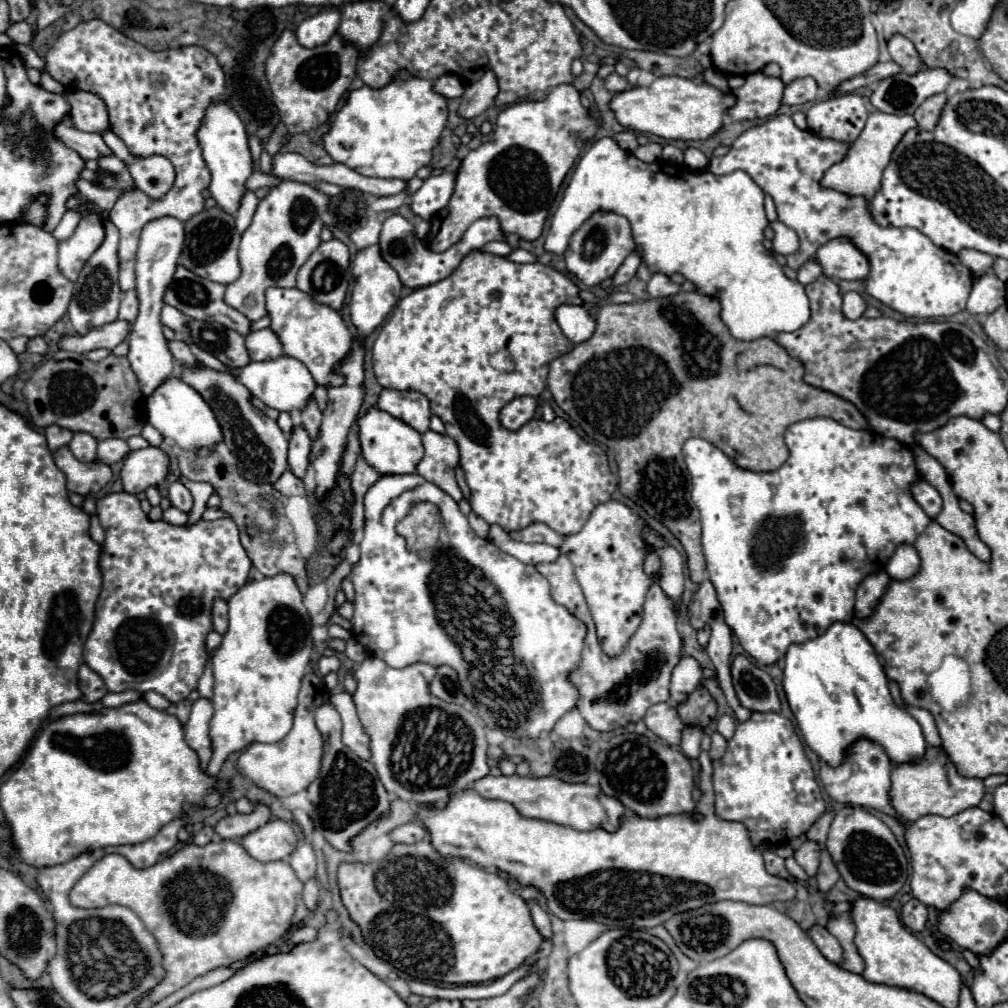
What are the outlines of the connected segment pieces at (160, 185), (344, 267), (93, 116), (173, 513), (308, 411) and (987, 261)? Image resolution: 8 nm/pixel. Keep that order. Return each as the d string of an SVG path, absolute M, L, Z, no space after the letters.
M108 132L102 138L112 148L112 152L128 166L130 176L144 194L148 194L154 200L160 200L172 188L176 172L172 162L168 162L168 158L164 156L138 158L130 154L130 150L124 146L124 142L120 142L120 138L116 138L114 132Z
M332 238L330 242L322 242L316 248L316 252L308 258L308 262L300 268L296 288L302 290L302 292L308 292L316 302L326 304L334 310L340 310L344 300L346 300L346 290L348 290L348 284L350 284L348 266L350 266L350 252L348 252L346 244L342 244L336 238Z
M74 90L72 94L66 94L66 100L72 106L70 122L74 128L82 132L94 132L94 134L104 134L112 130L108 108L98 94Z
M168 508L164 510L164 520L170 522L170 524L186 524L188 522L188 512L182 512L178 508Z
M312 398L312 400L308 402L308 406L302 410L300 420L302 420L302 426L304 426L304 430L308 432L308 436L310 436L310 438L316 438L316 436L318 436L318 430L320 430L320 424L322 424L322 412L318 410L314 398Z
M962 250L958 254L958 258L960 258L960 262L964 262L964 266L968 266L972 270L972 274L984 274L994 262L992 256L978 252L978 250Z

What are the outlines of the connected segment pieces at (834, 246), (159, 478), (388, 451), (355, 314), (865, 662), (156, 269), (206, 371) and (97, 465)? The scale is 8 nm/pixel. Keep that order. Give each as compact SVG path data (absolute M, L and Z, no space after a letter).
M834 238L824 244L814 258L822 264L824 274L838 280L864 280L870 274L868 256L850 240Z
M156 446L134 450L124 460L120 478L124 490L130 494L140 494L158 482L164 482L170 470L170 458Z
M372 406L364 416L360 416L358 436L362 446L362 458L382 476L412 474L416 472L416 464L424 456L420 434L398 418L392 418L388 412L382 412L378 406Z
M378 244L358 250L352 262L352 276L354 276L354 290L350 296L350 314L352 314L354 326L360 330L360 336L366 336L374 328L378 328L396 306L396 302L400 300L402 282L396 270L382 258Z
M834 622L824 634L802 644L792 644L788 648L784 658L784 692L796 716L802 742L832 768L844 762L848 748L858 740L870 740L874 744L880 744L886 750L892 766L908 762L918 764L926 756L928 746L920 724L894 702L888 688L888 678L872 644L864 638L862 630L850 622Z
M164 216L164 218L158 218L156 222L148 222L148 226L144 226L140 236L138 260L136 260L136 292L140 298L140 314L132 324L132 334L128 340L130 342L128 360L132 364L132 370L138 376L144 396L152 394L152 390L156 390L156 386L160 386L164 378L172 376L174 358L162 334L160 310L164 306L162 302L164 290L168 288L168 282L172 282L172 274L176 270L176 262L182 252L182 244L184 244L184 224L172 216Z
M196 366L196 370L184 368L184 374L180 378L196 392L200 392L208 406L214 410L224 434L224 442L236 456L238 470L244 474L244 478L258 484L274 484L288 470L288 440L276 420L268 418L264 412L256 410L250 404L252 394L246 386L240 386L240 382L236 382L230 374L222 374L206 366Z
M66 446L56 450L54 460L56 460L56 466L66 474L68 490L82 494L82 496L100 492L112 478L112 470L108 464L104 464L100 460L94 460L88 464L80 462L74 458L70 448L66 448Z

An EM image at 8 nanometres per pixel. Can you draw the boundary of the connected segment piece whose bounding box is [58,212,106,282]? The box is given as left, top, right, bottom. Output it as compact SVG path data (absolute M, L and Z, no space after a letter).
M92 212L90 216L82 218L74 234L58 242L58 268L62 276L76 282L82 266L100 248L100 244L104 242L104 236L106 232L98 212Z

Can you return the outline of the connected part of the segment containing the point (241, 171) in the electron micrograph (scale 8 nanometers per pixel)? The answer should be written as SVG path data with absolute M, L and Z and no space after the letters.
M216 102L206 110L206 120L202 128L198 130L198 142L202 146L202 156L210 168L212 182L210 182L210 194L216 200L216 204L228 212L234 214L240 208L240 202L246 194L246 180L252 176L252 154L248 148L248 134L238 118L238 114L226 104L226 102Z

